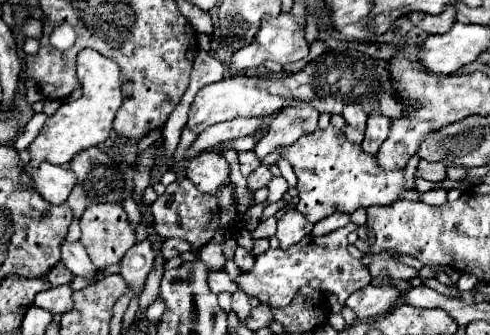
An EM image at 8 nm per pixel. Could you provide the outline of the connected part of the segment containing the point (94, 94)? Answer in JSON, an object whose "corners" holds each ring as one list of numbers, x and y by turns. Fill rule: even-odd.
{"corners":[[84,49,78,55,78,79,82,83,84,95,76,101,60,105,60,109,52,117,46,119,42,131,28,145,32,167,38,167,42,161,48,161,54,165,66,165,82,149,100,145,108,139,108,135,112,131,114,115,122,103,120,69,114,61,102,57,100,53,96,53,92,49]]}

